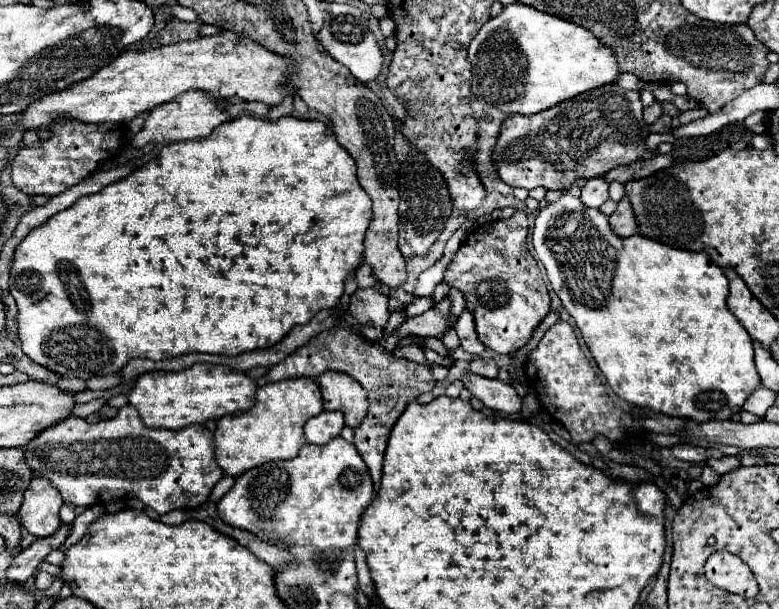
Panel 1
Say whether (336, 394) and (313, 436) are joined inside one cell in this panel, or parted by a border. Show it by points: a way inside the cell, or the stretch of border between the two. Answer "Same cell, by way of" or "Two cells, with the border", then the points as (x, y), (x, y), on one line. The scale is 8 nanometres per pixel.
Two cells, with the border (324, 410), (332, 412), (341, 411), (341, 413), (344, 415), (346, 426)

